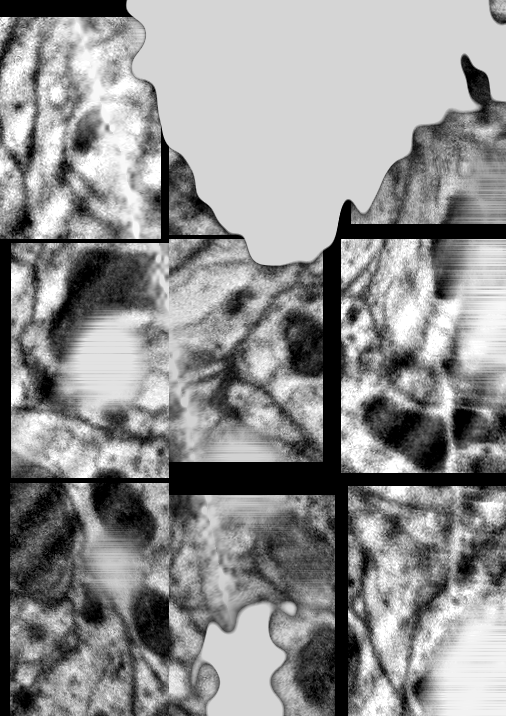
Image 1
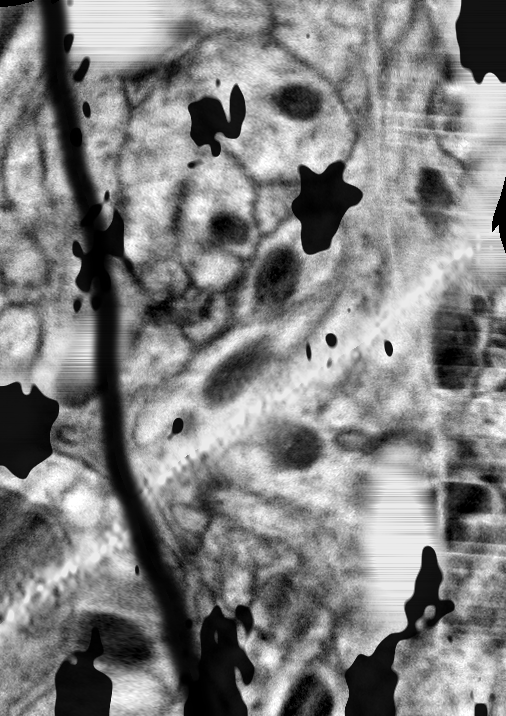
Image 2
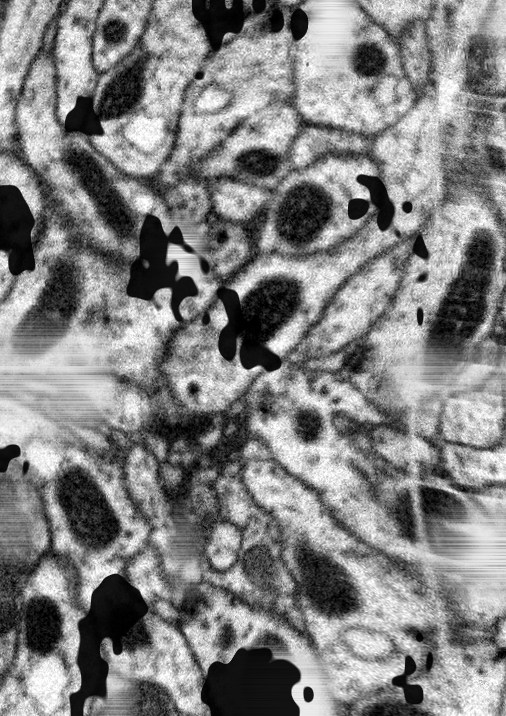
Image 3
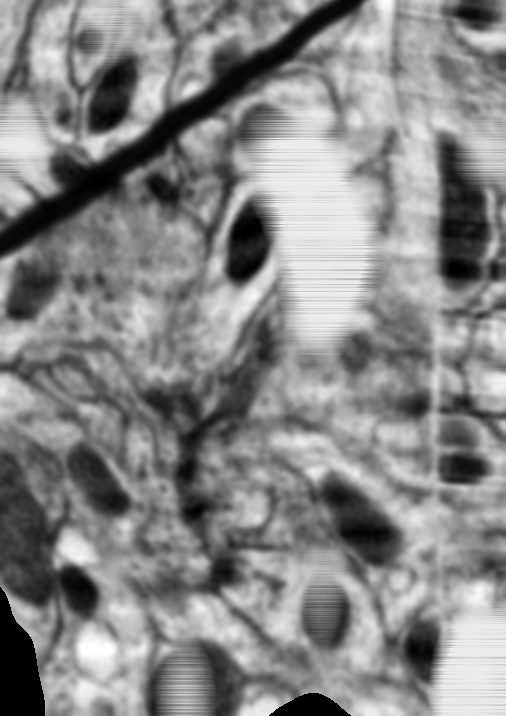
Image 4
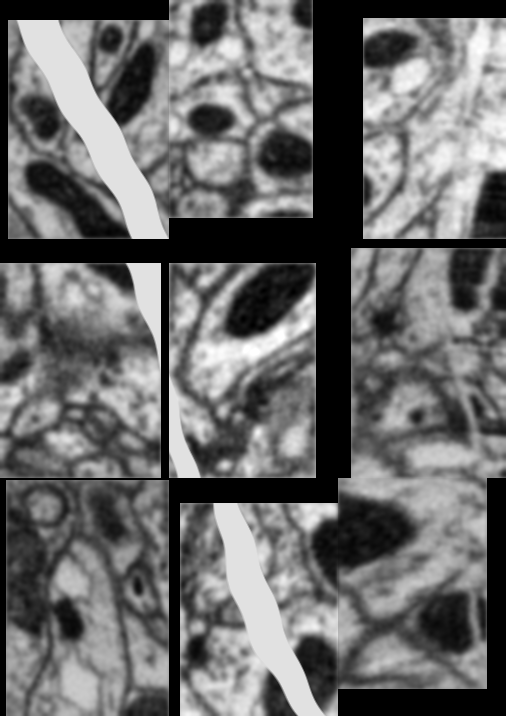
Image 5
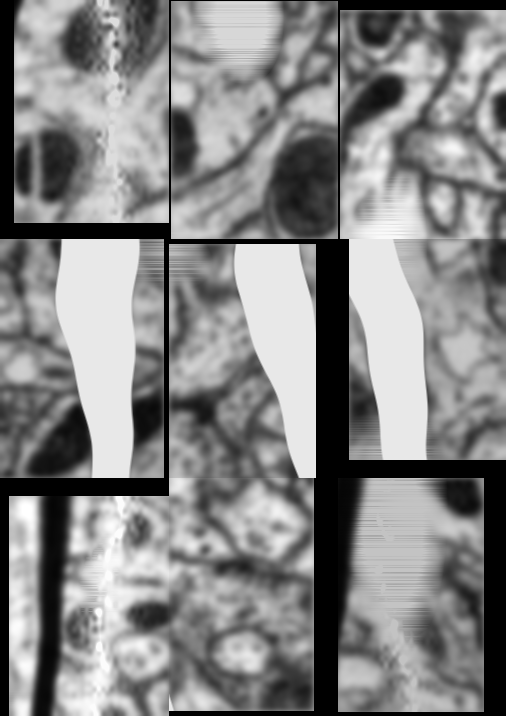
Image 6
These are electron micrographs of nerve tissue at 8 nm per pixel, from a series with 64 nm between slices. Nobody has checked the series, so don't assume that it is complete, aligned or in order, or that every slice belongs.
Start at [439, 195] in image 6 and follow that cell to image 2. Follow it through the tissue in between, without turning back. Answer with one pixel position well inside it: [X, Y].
[11, 344]

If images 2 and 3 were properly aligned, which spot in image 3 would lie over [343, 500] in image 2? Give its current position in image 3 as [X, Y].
[333, 483]

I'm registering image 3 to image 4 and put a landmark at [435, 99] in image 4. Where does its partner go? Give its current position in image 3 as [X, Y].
[479, 185]

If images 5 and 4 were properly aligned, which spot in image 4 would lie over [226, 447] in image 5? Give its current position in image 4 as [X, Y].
[236, 402]

